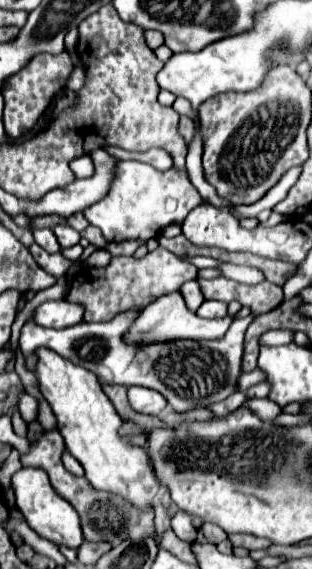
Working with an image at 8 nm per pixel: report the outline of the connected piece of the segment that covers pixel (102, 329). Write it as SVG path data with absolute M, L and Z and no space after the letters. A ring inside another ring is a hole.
M136 312L118 314L110 322L80 322L64 330L52 330L26 322L20 330L20 350L26 360L26 368L32 370L36 364L34 350L46 346L58 352L62 358L84 366L94 372L100 384L124 384L124 386L146 386L160 392L176 412L190 412L194 408L208 408L216 402L226 400L238 390L240 364L244 354L244 332L254 316L238 318L228 332L218 340L176 340L170 344L156 344L148 348L136 348L122 342L122 334L134 324Z

